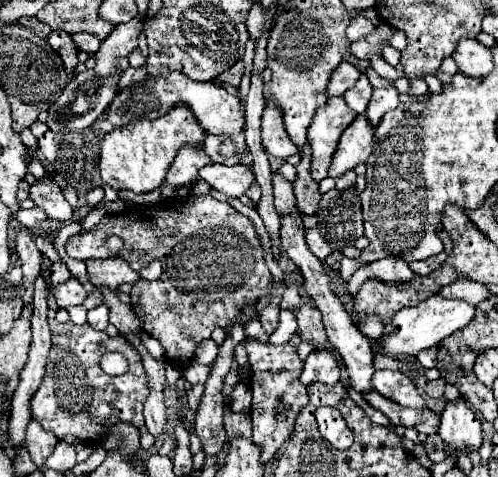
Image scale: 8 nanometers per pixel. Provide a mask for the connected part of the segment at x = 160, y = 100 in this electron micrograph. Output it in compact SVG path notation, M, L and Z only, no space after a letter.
M172 72L172 74L168 74L168 78L150 76L148 80L132 86L132 88L122 90L112 100L106 118L114 126L124 126L124 124L128 124L130 120L136 120L136 118L152 118L154 120L158 116L164 116L176 102L186 102L208 134L232 136L232 134L240 134L246 128L240 96L228 94L224 88L220 88L212 82L196 82L196 80L192 80L192 78L188 78L180 72Z

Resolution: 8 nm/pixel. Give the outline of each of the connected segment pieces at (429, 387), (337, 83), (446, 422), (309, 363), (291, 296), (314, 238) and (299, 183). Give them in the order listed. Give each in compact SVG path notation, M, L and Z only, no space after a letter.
M438 378L438 380L430 380L426 384L426 394L430 398L442 398L444 396L444 386L446 386L446 380L444 378Z
M342 62L330 76L328 80L328 88L326 94L328 96L342 96L348 88L352 88L352 82L356 82L360 76L360 72L350 64L350 62Z
M460 396L458 400L448 402L442 412L438 434L446 444L446 456L456 458L456 450L468 454L468 446L478 450L482 444L480 420L466 402L468 400Z
M316 348L314 352L310 352L310 356L304 362L300 380L304 386L312 382L324 382L328 386L334 386L340 380L340 364L334 352L326 348Z
M289 286L282 296L281 309L294 310L302 305L302 298L294 286Z
M306 230L306 242L308 242L308 248L310 248L320 260L326 260L326 258L332 254L330 244L320 236L318 230Z
M306 142L302 152L300 152L300 164L296 166L298 174L292 182L294 186L294 194L296 194L296 206L302 214L316 214L318 212L318 202L322 198L320 190L318 190L318 182L310 176L310 158L312 158L312 150L310 144Z

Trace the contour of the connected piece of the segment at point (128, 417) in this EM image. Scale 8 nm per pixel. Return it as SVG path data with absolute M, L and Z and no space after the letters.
M48 322L52 332L52 348L46 376L30 402L32 416L42 424L42 428L52 432L56 438L74 434L86 444L96 444L106 434L104 420L110 414L116 414L122 422L132 422L138 428L144 426L142 408L148 396L148 386L140 360L130 360L130 368L124 376L108 376L100 368L100 358L104 352L120 352L126 358L140 358L136 356L136 350L122 336L110 338L106 332L98 332L88 324L76 326L72 322Z

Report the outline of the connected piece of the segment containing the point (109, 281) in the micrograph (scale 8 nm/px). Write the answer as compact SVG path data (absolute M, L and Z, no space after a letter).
M110 256L104 260L86 260L90 282L94 286L106 286L116 290L120 284L134 284L140 276L128 266L120 256Z

